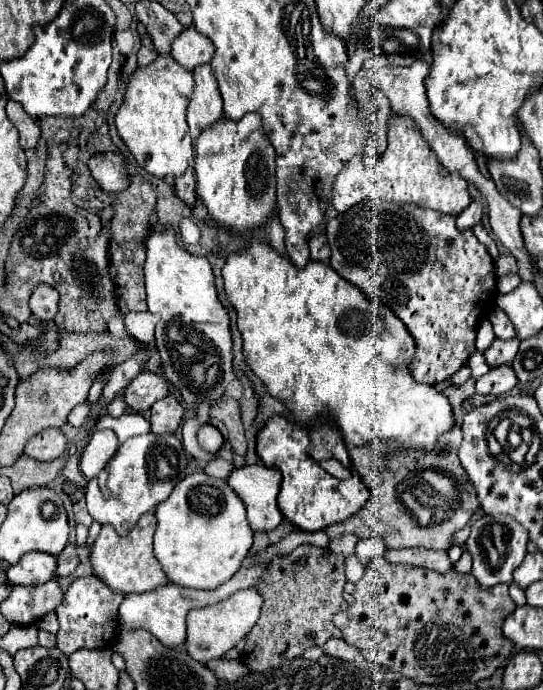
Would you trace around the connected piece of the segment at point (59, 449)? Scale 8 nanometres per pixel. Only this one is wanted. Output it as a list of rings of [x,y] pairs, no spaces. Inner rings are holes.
[[[44,429],[36,437],[30,437],[24,455],[36,459],[36,461],[52,461],[58,459],[66,449],[66,437],[60,433],[60,429]]]

